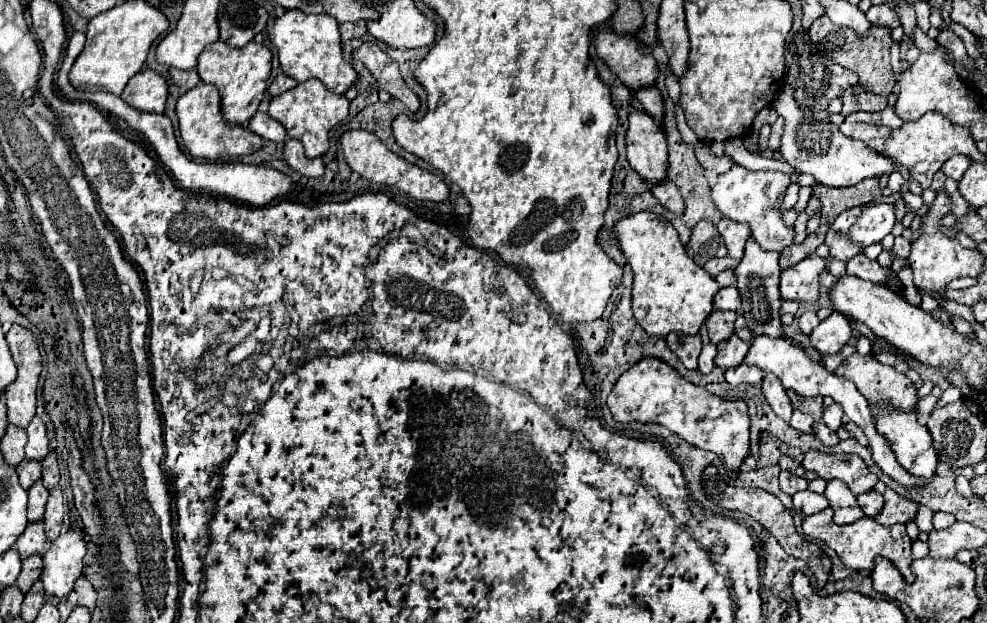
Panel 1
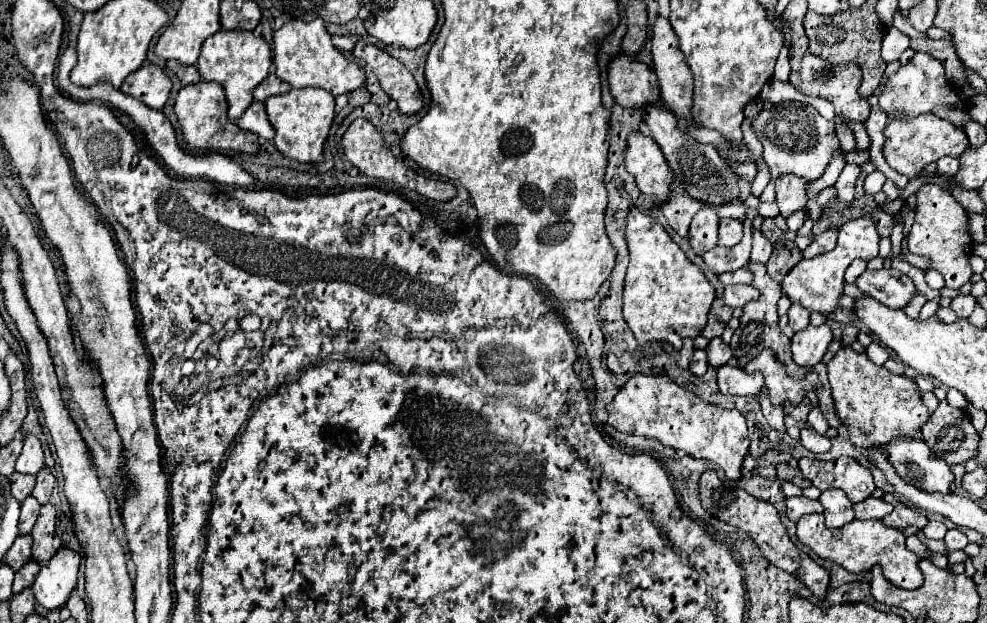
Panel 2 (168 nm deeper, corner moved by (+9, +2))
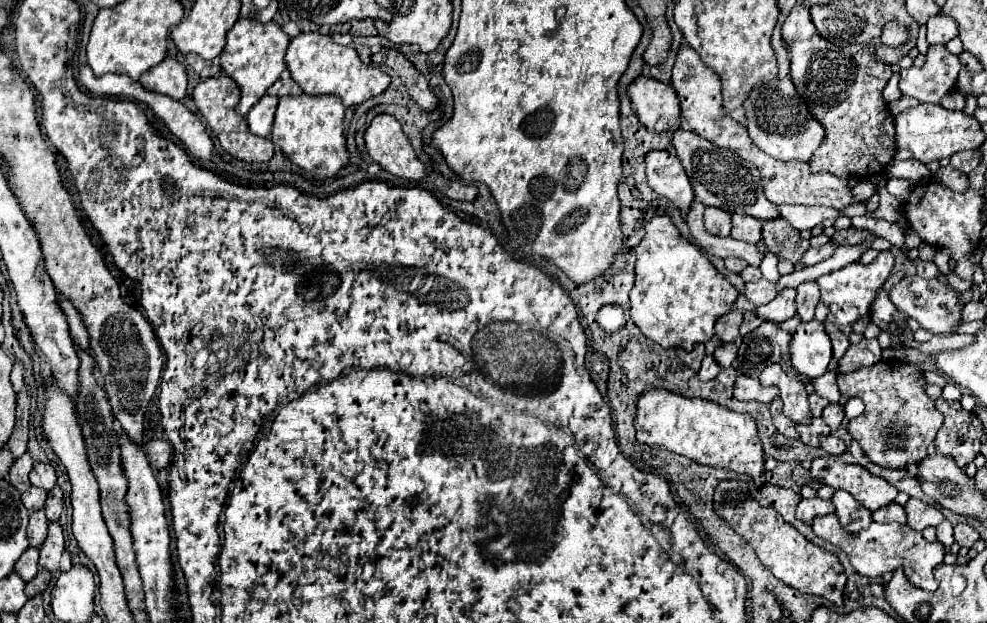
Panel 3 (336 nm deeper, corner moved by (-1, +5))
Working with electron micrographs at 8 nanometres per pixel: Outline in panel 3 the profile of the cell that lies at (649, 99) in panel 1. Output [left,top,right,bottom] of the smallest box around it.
[672,129,780,221]

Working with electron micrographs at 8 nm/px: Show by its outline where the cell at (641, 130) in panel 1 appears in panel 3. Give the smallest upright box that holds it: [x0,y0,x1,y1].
[646,151,694,211]

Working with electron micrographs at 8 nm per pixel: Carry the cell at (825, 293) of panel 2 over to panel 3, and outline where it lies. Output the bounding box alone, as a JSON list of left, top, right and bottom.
[816,251,894,325]

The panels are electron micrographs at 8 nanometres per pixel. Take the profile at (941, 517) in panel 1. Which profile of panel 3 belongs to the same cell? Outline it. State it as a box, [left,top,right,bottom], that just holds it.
[936,521,954,549]

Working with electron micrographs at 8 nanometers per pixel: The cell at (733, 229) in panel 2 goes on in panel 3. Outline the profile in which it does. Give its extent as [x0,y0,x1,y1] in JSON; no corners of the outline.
[730,215,762,243]

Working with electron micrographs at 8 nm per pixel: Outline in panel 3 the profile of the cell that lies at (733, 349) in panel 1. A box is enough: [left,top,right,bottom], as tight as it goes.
[714,343,736,367]

